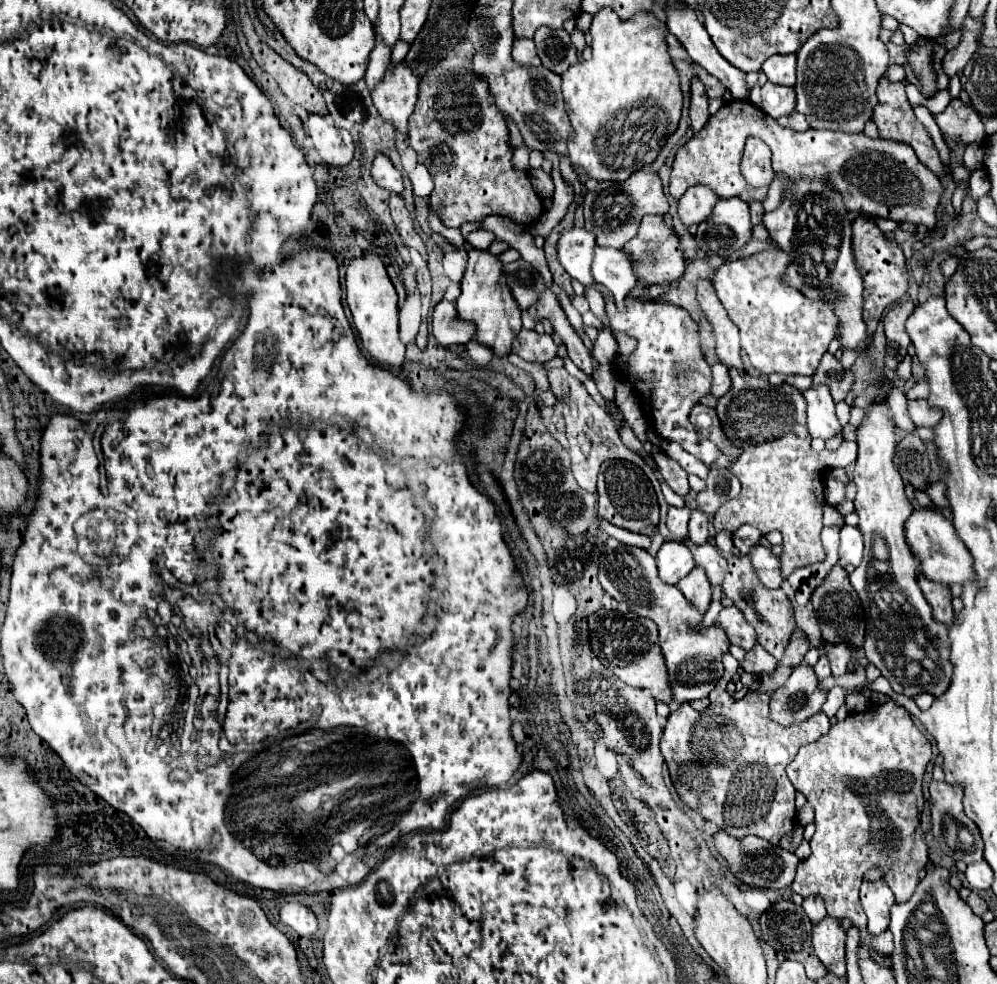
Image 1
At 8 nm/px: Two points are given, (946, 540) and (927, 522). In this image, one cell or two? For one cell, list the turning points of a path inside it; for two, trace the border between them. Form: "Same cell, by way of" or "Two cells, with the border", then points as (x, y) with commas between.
Same cell, by way of (941, 532)

